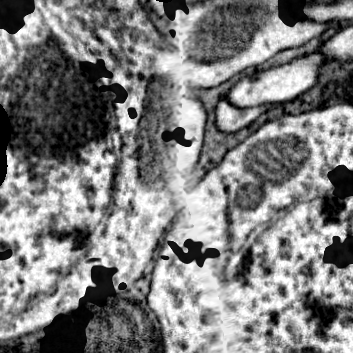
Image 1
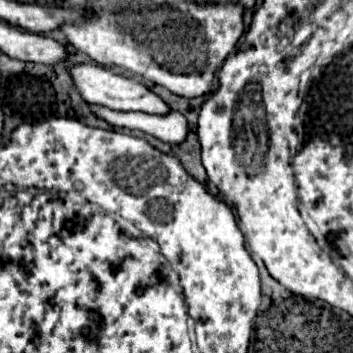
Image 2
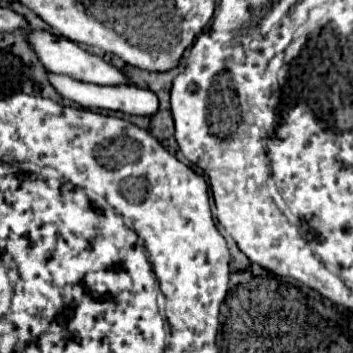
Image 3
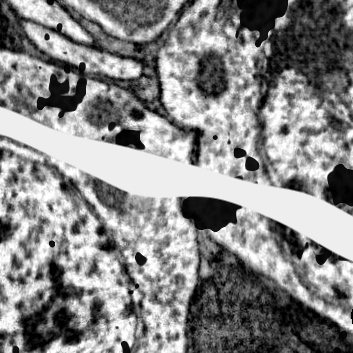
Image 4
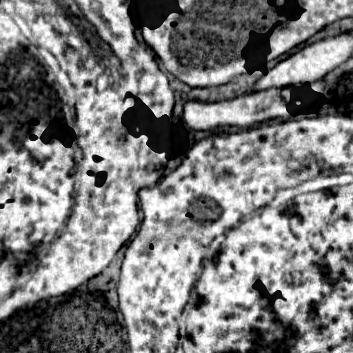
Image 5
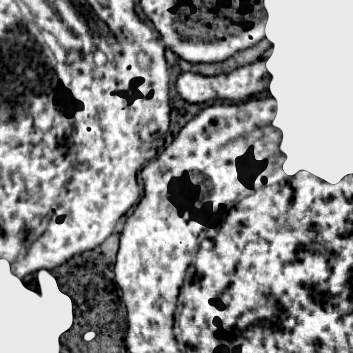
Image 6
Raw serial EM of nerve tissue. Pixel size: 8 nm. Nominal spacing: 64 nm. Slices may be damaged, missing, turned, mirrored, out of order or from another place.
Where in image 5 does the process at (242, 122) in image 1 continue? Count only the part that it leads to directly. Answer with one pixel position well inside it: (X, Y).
(249, 109)

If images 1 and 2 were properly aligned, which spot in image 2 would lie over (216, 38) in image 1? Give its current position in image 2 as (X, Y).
(187, 52)

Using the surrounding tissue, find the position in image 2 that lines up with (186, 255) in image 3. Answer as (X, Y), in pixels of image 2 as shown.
(218, 276)

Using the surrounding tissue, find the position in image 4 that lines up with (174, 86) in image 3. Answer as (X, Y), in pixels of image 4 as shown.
(156, 60)

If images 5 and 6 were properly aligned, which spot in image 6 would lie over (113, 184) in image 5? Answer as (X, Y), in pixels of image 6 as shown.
(113, 162)

